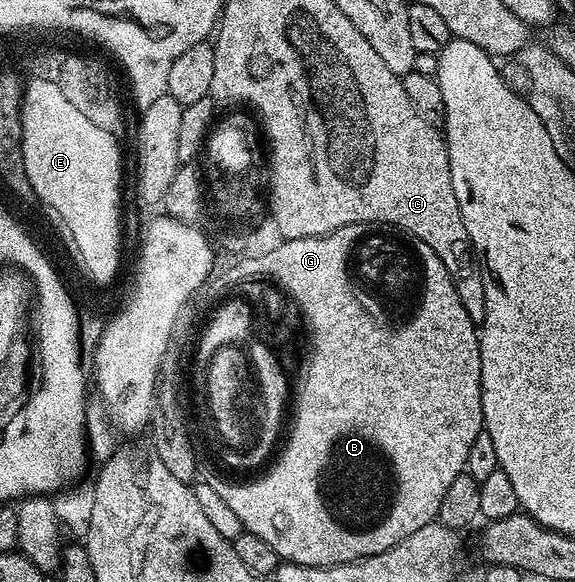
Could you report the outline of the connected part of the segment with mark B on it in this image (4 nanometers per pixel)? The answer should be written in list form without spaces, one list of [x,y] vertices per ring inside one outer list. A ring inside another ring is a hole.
[[[455,281],[442,285],[428,282],[428,287],[430,289],[425,292],[425,308],[421,308],[421,316],[417,316],[417,320],[413,320],[413,324],[409,324],[409,328],[397,328],[397,332],[389,332],[389,328],[381,328],[381,324],[373,324],[373,320],[369,320],[369,316],[365,316],[365,312],[361,312],[361,308],[357,308],[357,300],[353,300],[353,296],[349,296],[349,284],[289,284],[289,288],[293,288],[293,292],[297,292],[297,300],[301,300],[301,304],[305,304],[305,312],[309,312],[309,320],[313,320],[313,360],[309,360],[309,368],[305,368],[306,376],[301,376],[301,396],[297,396],[297,400],[301,400],[301,412],[297,412],[297,432],[293,432],[293,444],[289,444],[289,452],[285,452],[285,456],[281,456],[281,464],[272,464],[269,468],[269,480],[261,480],[261,484],[249,484],[249,488],[232,480],[224,483],[217,482],[211,486],[211,490],[217,491],[223,498],[223,502],[227,502],[227,506],[231,506],[232,512],[239,518],[242,529],[255,534],[255,538],[263,538],[263,542],[267,542],[267,546],[271,546],[271,550],[275,550],[275,554],[282,561],[295,562],[299,566],[339,566],[339,562],[355,562],[359,558],[367,558],[371,554],[383,554],[383,550],[391,550],[396,544],[403,542],[403,538],[415,534],[415,530],[423,530],[423,526],[434,523],[437,520],[439,506],[443,506],[443,497],[447,494],[451,482],[455,482],[455,478],[459,478],[465,472],[471,442],[475,442],[475,438],[483,431],[479,328],[478,325],[471,322],[467,310],[463,310],[463,302],[459,302],[459,294],[455,290]]]

